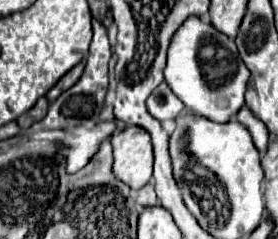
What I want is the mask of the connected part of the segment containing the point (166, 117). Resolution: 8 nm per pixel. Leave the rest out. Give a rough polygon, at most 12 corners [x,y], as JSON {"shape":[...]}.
{"shape":[[165,85],[147,99],[149,113],[159,121],[173,121],[185,105]]}

